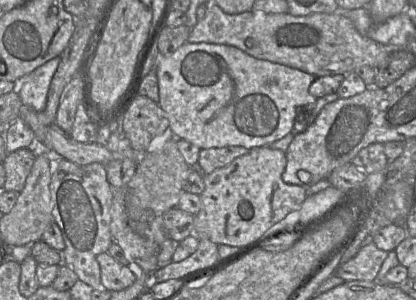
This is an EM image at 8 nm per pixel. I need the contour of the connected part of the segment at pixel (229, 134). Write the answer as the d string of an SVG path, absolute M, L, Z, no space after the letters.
M186 42L157 62L159 106L169 121L169 132L200 149L242 146L251 150L268 146L293 130L299 106L315 103L324 96L317 77L282 64L250 56L235 46Z

